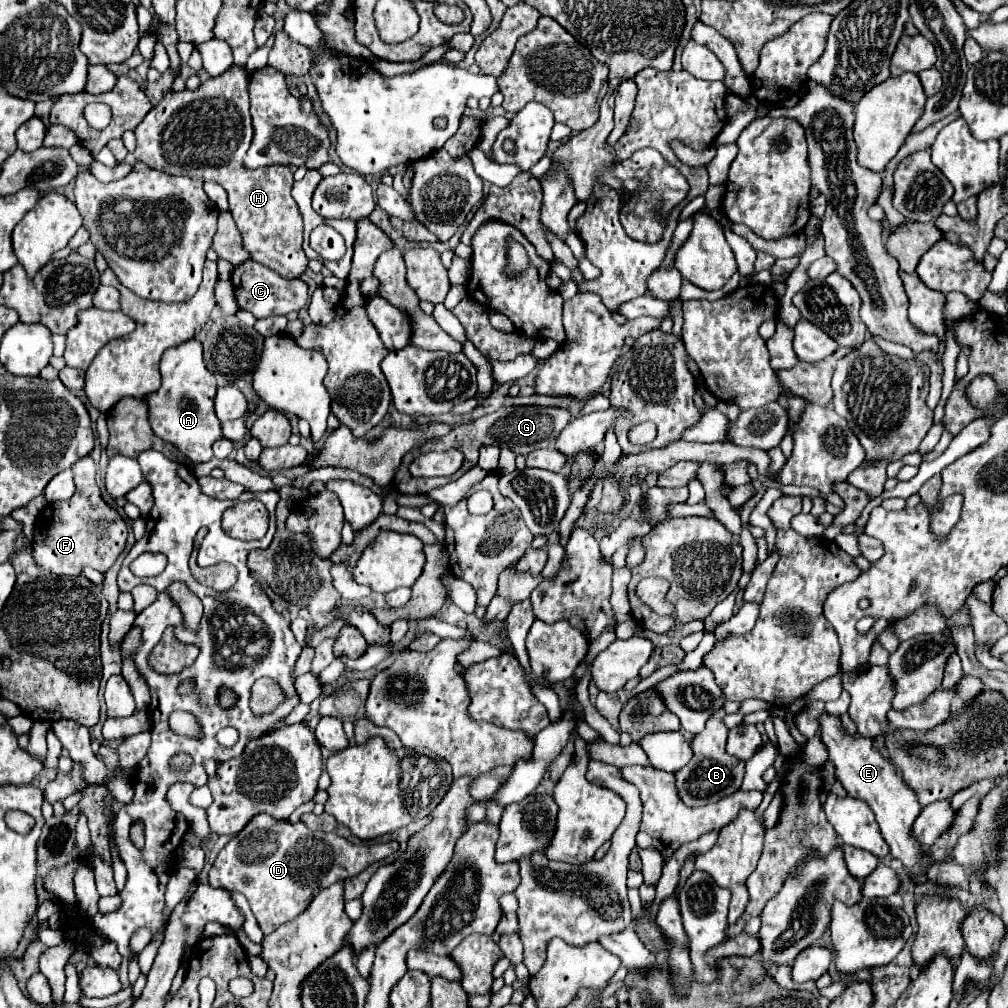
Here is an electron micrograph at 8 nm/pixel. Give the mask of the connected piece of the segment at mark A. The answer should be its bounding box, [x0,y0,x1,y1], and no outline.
[145,338,221,464]

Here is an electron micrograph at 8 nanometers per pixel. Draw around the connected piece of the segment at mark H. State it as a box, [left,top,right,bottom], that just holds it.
[133,64,307,278]

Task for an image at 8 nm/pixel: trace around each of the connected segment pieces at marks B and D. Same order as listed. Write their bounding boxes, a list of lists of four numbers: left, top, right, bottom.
[[675,716,745,808],[209,814,399,934]]

